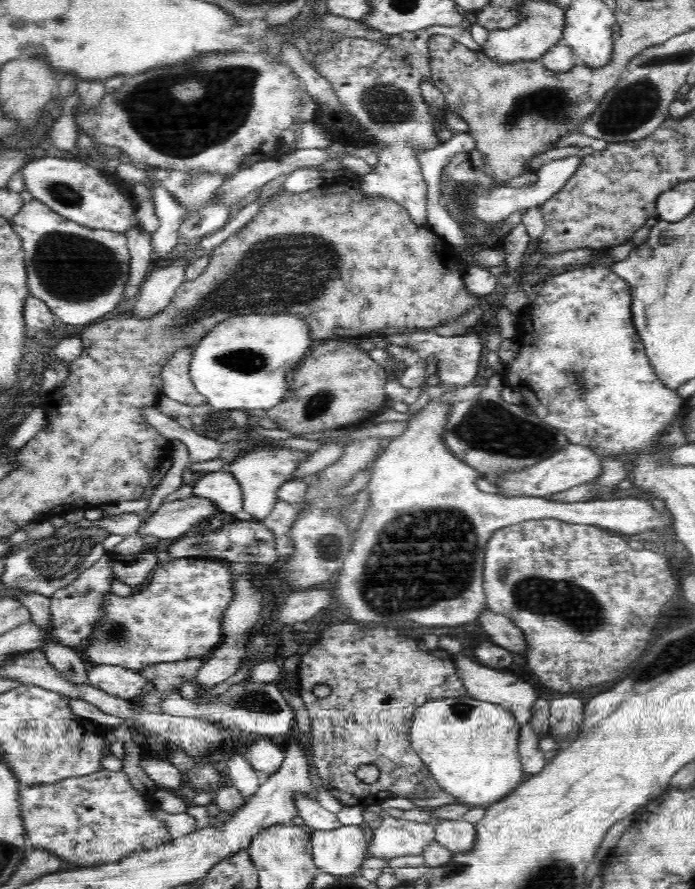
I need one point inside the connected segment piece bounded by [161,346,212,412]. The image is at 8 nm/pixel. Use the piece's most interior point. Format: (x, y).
(176, 381)

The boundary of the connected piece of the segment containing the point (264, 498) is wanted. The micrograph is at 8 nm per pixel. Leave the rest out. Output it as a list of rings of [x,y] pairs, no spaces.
[[[270,443],[267,447],[255,451],[250,449],[244,451],[236,460],[225,465],[225,469],[229,470],[233,477],[239,482],[243,490],[243,509],[257,520],[266,518],[274,508],[277,499],[278,488],[284,482],[290,481],[290,476],[298,470],[300,462],[304,462],[311,454],[308,451],[300,451],[300,449],[286,449],[280,447],[278,443],[272,446]]]

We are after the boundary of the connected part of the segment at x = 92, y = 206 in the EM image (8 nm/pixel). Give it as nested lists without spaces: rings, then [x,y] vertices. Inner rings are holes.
[[[47,156],[32,158],[20,172],[25,184],[24,190],[30,192],[34,200],[46,204],[68,220],[88,228],[122,234],[132,226],[141,226],[136,214],[139,204],[133,199],[130,186],[120,180],[116,173],[96,169],[77,159]]]

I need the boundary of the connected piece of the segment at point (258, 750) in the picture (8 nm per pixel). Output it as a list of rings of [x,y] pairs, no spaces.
[[[258,735],[247,752],[248,762],[258,772],[273,775],[283,763],[285,751],[283,747],[272,743],[272,737]]]

